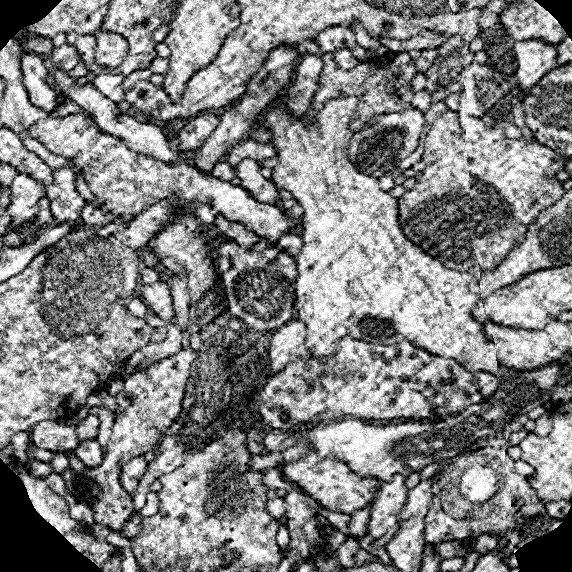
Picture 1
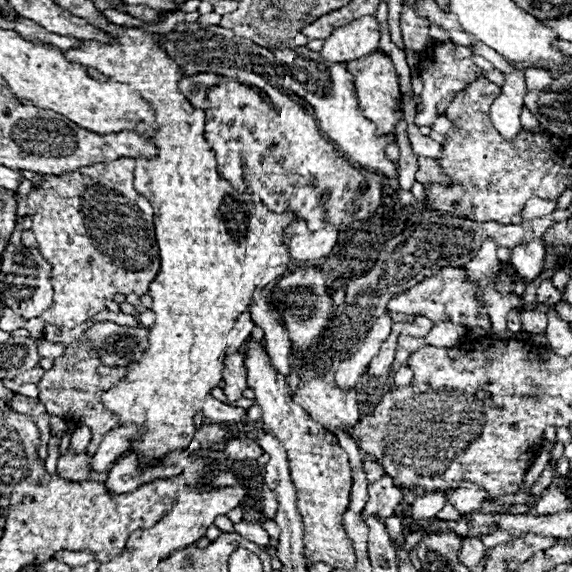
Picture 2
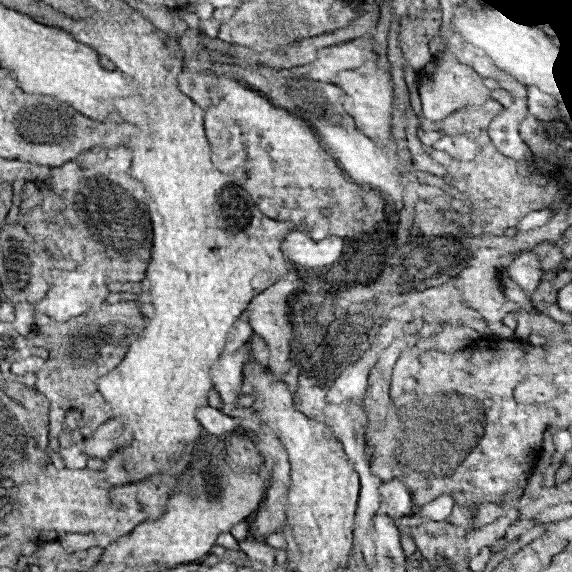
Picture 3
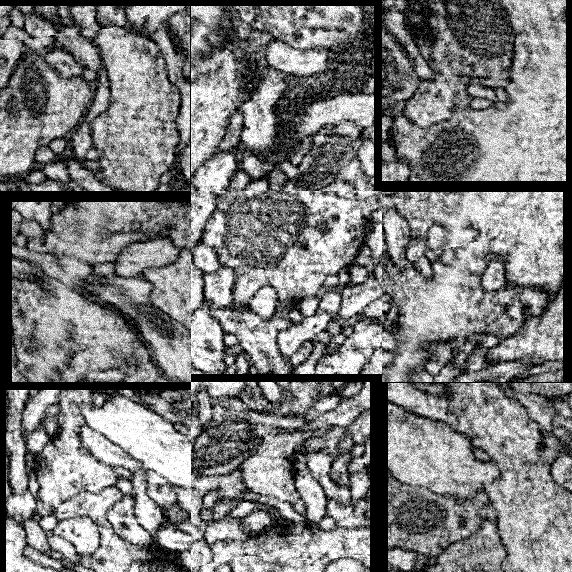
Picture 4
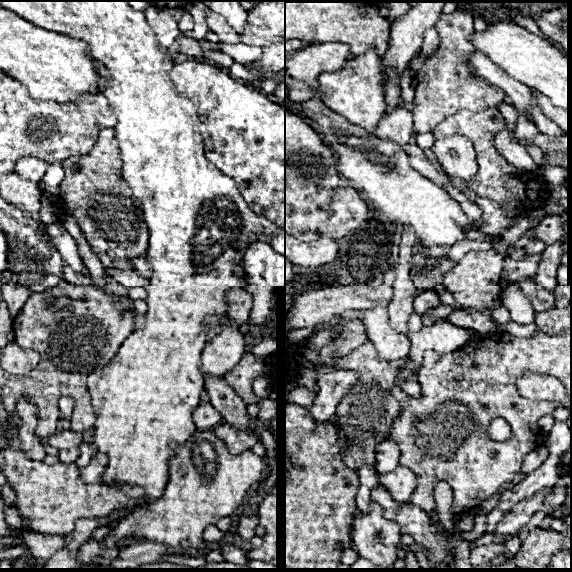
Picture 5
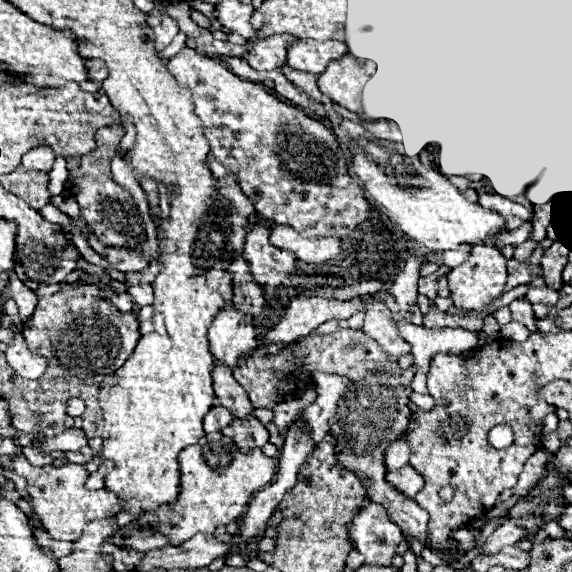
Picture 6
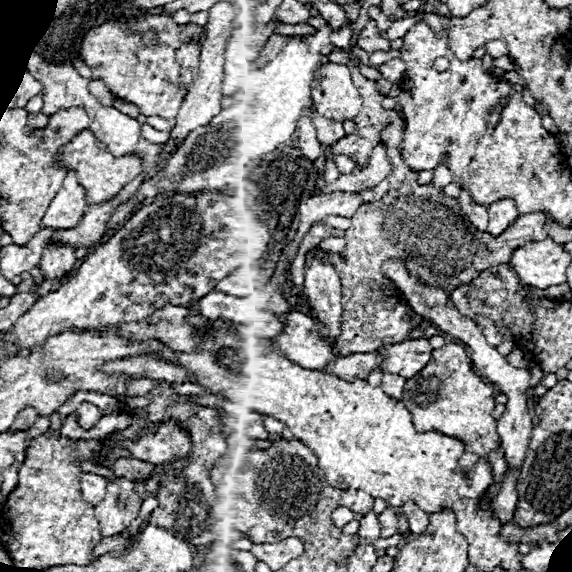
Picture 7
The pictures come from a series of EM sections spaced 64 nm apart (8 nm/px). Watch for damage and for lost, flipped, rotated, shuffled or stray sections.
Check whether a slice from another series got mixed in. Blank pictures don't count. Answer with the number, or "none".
none

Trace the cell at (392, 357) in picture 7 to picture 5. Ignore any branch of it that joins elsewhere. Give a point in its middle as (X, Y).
(237, 441)

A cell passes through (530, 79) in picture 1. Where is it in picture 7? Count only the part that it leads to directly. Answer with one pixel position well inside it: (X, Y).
(157, 555)

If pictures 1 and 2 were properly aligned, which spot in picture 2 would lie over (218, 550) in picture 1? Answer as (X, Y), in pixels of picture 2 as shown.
(509, 130)

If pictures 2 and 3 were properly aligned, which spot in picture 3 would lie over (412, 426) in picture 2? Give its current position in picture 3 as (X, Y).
(416, 429)

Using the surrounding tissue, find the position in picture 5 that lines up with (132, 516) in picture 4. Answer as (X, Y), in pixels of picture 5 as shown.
(509, 135)

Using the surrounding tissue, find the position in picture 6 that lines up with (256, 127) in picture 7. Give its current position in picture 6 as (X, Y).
(426, 217)

